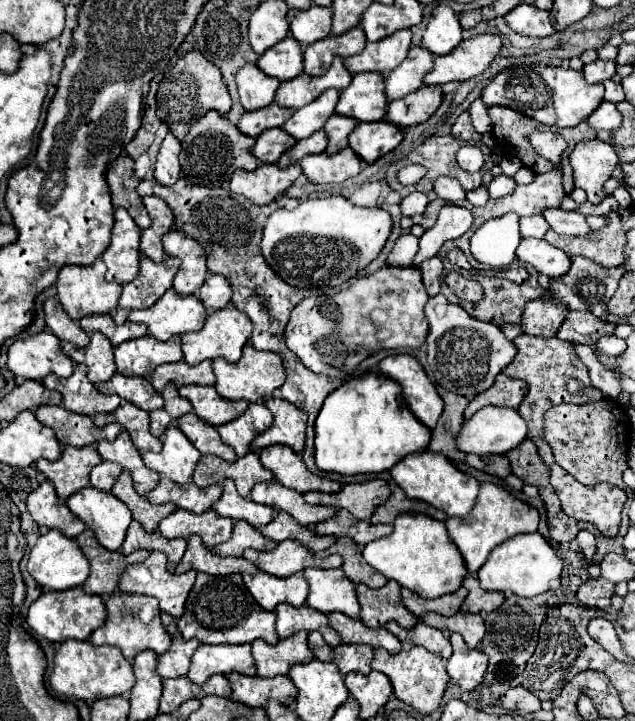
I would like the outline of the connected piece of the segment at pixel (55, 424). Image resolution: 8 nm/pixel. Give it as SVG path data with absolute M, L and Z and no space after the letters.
M39 406L35 412L35 418L51 428L63 446L89 446L101 438L115 440L121 432L119 424L107 424L103 428L97 428L89 416L75 414L65 410L63 406Z

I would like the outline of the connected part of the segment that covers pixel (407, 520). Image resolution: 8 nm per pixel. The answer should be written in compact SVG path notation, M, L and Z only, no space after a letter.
M401 514L395 518L393 532L387 538L369 542L363 556L367 564L379 570L383 576L397 580L403 588L409 588L423 598L439 598L455 592L467 574L463 558L447 534L445 522L423 514Z

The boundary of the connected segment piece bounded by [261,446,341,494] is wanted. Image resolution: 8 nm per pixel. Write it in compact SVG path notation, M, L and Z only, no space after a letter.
M267 446L261 450L261 464L273 472L279 484L299 494L307 492L339 492L341 484L323 476L315 476L307 470L303 460L287 446Z

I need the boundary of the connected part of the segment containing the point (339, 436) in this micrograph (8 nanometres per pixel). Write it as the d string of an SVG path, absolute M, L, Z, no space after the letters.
M363 374L331 392L315 422L315 462L321 472L379 474L391 470L403 456L425 452L431 430L419 424L401 398L401 388L379 374Z

